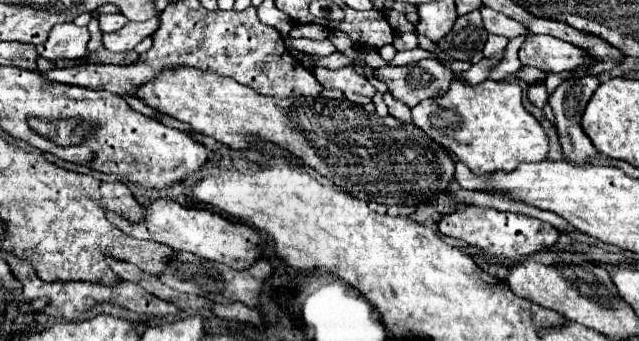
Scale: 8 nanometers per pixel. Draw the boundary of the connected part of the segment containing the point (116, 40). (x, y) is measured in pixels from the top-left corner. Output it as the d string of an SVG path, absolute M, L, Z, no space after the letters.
M154 17L154 19L148 19L148 21L142 21L142 23L134 23L134 21L128 21L120 31L114 31L114 33L106 33L104 35L104 47L112 53L120 53L120 51L132 51L144 37L150 37L156 29L158 29L158 23L160 19Z

